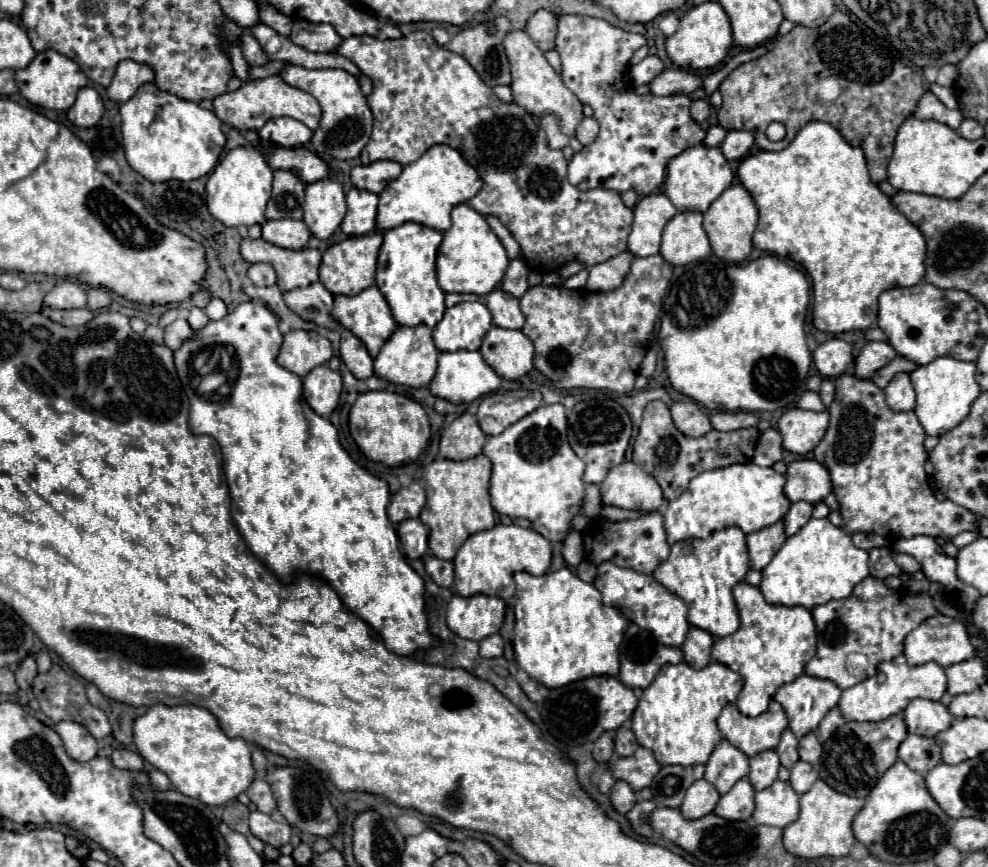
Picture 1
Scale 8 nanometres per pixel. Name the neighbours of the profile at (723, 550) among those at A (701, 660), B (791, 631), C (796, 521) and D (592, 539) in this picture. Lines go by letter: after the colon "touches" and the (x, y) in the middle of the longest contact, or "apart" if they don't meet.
A: touches (703, 630)
B: touches (736, 610)
C: apart
D: touches (664, 561)

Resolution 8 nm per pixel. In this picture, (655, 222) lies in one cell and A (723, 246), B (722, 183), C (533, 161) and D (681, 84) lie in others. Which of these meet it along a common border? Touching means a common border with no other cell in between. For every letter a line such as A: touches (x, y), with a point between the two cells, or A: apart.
A: apart
B: touches (670, 201)
C: touches (630, 229)
D: apart

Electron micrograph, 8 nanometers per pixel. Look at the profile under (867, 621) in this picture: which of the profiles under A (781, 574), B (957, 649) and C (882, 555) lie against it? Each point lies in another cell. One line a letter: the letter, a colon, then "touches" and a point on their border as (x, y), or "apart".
A: touches (841, 598)
B: touches (915, 628)
C: touches (876, 578)

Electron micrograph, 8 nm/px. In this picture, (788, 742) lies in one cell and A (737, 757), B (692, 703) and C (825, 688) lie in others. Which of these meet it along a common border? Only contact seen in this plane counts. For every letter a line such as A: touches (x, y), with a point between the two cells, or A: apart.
A: apart
B: apart
C: touches (793, 733)

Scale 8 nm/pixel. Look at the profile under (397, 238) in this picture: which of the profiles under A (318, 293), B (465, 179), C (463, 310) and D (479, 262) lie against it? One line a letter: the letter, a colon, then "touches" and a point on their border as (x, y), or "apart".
A: apart
B: touches (414, 222)
C: touches (440, 319)
D: touches (434, 264)

